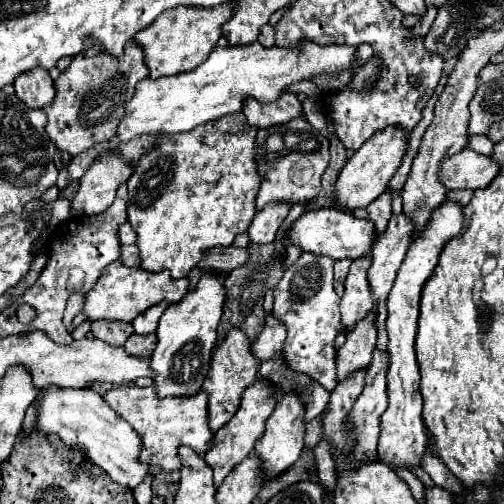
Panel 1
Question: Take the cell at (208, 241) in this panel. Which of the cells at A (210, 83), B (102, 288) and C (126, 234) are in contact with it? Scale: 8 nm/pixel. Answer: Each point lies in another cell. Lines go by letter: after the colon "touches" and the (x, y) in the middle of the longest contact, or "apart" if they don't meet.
A: touches (200, 125)
B: touches (163, 270)
C: touches (134, 231)

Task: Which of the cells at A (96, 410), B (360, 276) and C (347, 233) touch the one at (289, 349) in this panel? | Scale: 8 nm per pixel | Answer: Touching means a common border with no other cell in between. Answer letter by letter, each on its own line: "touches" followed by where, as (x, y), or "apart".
A: apart
B: touches (340, 315)
C: touches (320, 254)

